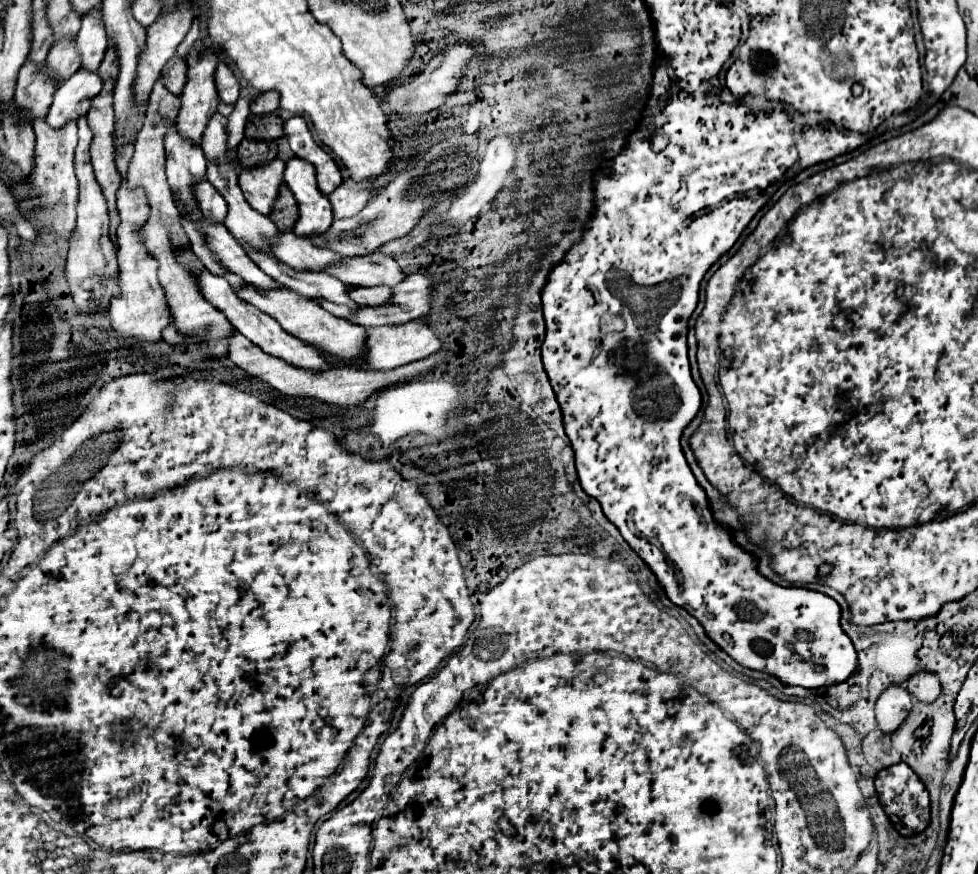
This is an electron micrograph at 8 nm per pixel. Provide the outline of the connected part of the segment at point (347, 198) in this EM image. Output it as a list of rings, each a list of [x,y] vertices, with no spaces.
[[[339,186],[327,198],[333,206],[333,218],[349,218],[355,216],[355,212],[361,212],[369,200],[369,192],[351,192],[349,188]]]

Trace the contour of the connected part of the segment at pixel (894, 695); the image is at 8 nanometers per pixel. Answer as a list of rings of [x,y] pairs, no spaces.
[[[905,684],[887,688],[875,704],[875,718],[877,718],[879,730],[889,734],[895,728],[899,728],[909,716],[911,706],[913,706],[913,700],[911,700],[911,694],[905,690]]]

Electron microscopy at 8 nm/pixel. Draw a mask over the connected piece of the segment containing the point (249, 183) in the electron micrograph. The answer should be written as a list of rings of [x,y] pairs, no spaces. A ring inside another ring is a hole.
[[[275,158],[269,164],[261,164],[257,168],[245,168],[239,174],[239,186],[245,194],[249,206],[261,214],[269,214],[273,208],[273,200],[277,198],[277,190],[283,182],[285,162]]]

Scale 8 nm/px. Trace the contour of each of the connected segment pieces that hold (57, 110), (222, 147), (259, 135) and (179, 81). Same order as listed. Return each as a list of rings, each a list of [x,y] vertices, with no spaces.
[[[79,68],[75,76],[65,80],[61,88],[57,88],[53,96],[53,104],[47,114],[47,124],[53,128],[63,126],[67,120],[77,120],[89,110],[89,100],[101,92],[101,78],[97,72],[89,72],[87,68]]]
[[[215,112],[209,120],[201,138],[201,148],[205,152],[205,158],[211,162],[227,154],[227,118],[219,112]]]
[[[251,114],[245,126],[245,136],[257,140],[277,140],[283,136],[283,120],[277,114],[269,114],[269,116]]]
[[[173,56],[173,58],[165,64],[165,68],[163,68],[163,72],[161,72],[161,80],[163,80],[165,88],[167,88],[171,94],[179,96],[179,94],[183,92],[185,82],[187,82],[187,64],[185,64],[185,58]]]

